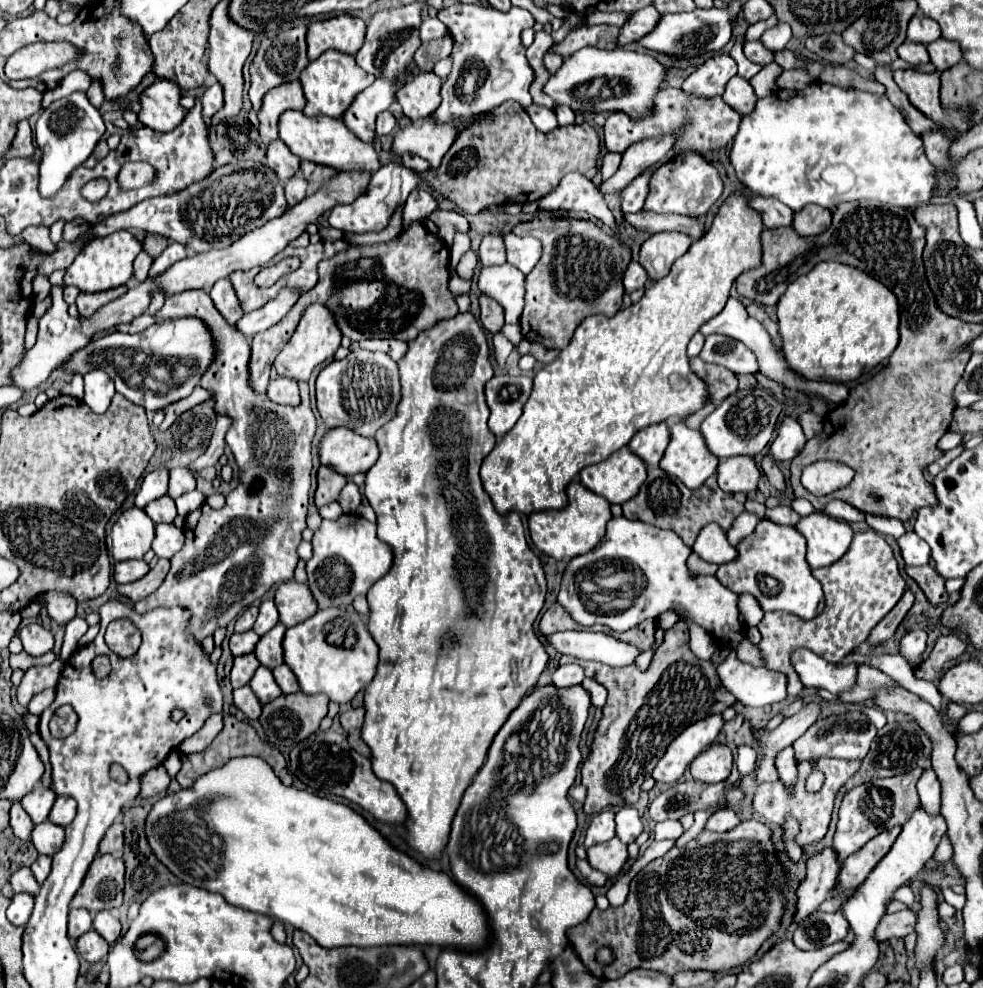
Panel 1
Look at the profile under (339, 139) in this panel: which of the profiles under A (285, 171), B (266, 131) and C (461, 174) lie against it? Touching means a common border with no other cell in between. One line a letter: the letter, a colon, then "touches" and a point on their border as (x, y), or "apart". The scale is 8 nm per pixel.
A: touches (289, 149)
B: touches (280, 116)
C: apart

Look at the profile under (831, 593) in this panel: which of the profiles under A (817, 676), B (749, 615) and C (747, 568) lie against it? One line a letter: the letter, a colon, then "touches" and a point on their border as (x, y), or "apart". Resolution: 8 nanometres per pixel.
A: touches (810, 651)
B: touches (761, 619)
C: touches (797, 615)

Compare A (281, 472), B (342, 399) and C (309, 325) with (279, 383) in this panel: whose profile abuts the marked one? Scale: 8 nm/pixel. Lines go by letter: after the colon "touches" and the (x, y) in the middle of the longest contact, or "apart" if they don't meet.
A: touches (285, 403)
B: apart
C: touches (289, 377)

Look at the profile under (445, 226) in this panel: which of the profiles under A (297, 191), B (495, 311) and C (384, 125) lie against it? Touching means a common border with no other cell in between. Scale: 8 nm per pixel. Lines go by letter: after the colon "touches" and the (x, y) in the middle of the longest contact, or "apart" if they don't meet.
A: apart
B: apart
C: apart

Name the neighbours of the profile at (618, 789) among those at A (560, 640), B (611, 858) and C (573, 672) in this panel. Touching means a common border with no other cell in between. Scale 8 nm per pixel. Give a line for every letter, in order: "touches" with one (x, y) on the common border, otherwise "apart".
A: touches (605, 663)
B: apart
C: touches (582, 668)

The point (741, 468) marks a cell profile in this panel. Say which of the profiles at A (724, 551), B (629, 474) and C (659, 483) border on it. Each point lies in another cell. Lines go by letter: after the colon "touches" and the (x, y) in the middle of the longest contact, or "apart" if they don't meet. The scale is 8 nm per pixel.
A: apart
B: apart
C: touches (728, 491)

